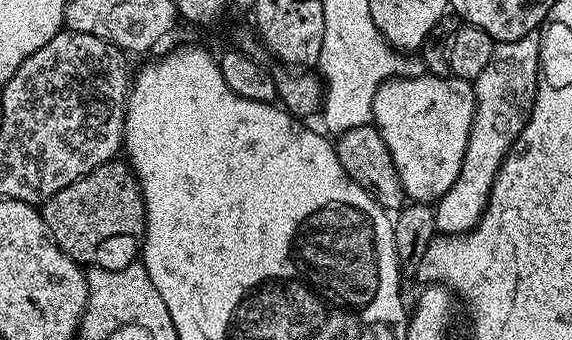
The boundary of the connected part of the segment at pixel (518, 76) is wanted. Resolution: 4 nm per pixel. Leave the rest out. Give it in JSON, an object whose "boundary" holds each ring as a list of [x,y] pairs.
{"boundary":[[[527,34],[518,40],[497,42],[494,53],[486,68],[478,72],[474,80],[476,92],[476,111],[470,128],[470,136],[466,140],[466,152],[462,156],[462,168],[458,172],[458,180],[450,184],[450,188],[434,204],[436,213],[436,229],[441,234],[464,234],[472,230],[483,216],[490,196],[490,188],[498,176],[498,168],[504,163],[504,158],[510,148],[518,140],[522,128],[532,115],[532,105],[536,99],[538,76],[540,75],[540,34]]]}

